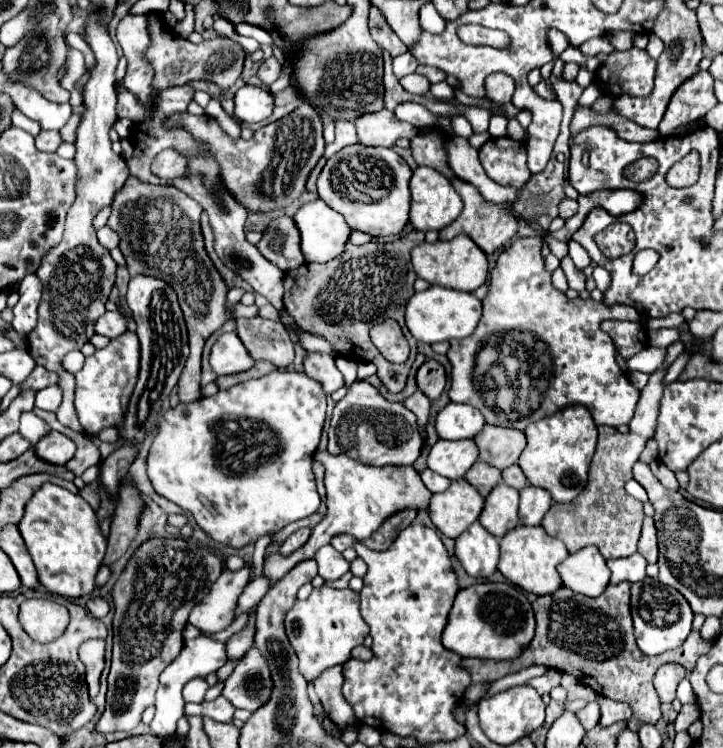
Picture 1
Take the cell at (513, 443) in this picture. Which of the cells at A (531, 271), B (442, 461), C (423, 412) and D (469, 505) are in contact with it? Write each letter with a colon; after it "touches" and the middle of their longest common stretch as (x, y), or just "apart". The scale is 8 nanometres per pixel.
A: touches (505, 426)
B: touches (477, 448)
C: apart
D: apart

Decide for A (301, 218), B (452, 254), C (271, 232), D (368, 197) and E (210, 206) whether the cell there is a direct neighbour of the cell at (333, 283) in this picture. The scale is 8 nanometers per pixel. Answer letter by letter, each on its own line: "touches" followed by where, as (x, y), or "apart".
A: touches (332, 259)
B: touches (410, 258)
C: touches (295, 268)
D: touches (387, 236)
E: touches (284, 290)

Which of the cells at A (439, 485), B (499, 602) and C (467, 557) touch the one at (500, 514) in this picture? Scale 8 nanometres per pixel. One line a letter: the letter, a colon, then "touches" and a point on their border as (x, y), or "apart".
A: apart
B: apart
C: touches (487, 530)

